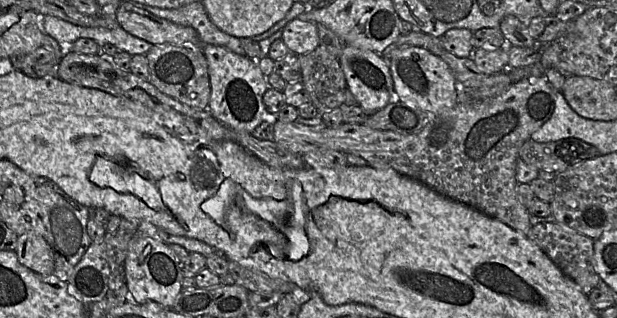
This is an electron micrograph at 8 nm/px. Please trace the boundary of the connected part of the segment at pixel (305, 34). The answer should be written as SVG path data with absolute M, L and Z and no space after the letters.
M294 18L282 29L282 41L297 55L305 55L319 46L317 25L313 22Z

